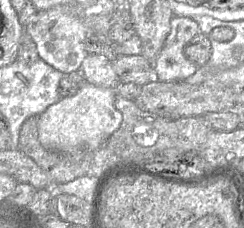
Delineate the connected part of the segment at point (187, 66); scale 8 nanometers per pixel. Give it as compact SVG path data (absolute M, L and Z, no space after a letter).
M173 16L170 32L154 61L156 80L185 81L197 71L198 66L185 56L184 48L198 33L200 29L195 20L189 17Z

